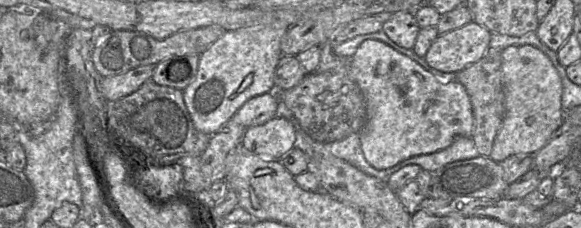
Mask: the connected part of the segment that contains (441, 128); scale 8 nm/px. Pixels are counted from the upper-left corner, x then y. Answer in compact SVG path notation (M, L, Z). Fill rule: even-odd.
M378 40L359 45L349 59L349 71L366 102L367 122L359 137L372 167L388 169L412 156L445 149L458 137L472 137L472 105L460 82L439 81L420 64Z

